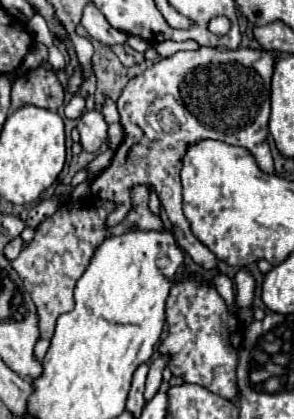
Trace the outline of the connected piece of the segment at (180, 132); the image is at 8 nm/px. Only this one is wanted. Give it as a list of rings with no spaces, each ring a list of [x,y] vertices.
[[[200,47],[196,51],[178,51],[170,57],[160,59],[154,63],[150,69],[146,69],[142,75],[134,77],[128,81],[124,91],[120,93],[116,105],[120,113],[120,123],[124,127],[124,141],[116,149],[114,159],[110,167],[106,167],[96,181],[92,181],[92,193],[102,197],[102,199],[114,199],[120,203],[120,207],[108,215],[106,227],[114,227],[126,219],[126,215],[132,211],[132,189],[134,185],[148,185],[152,187],[158,197],[160,205],[168,213],[168,219],[174,225],[174,235],[178,237],[180,249],[184,249],[200,267],[204,269],[214,269],[216,267],[216,255],[198,243],[198,239],[190,231],[190,223],[186,223],[186,217],[182,213],[182,187],[180,187],[180,165],[178,159],[182,159],[182,151],[186,151],[188,143],[196,143],[200,139],[222,139],[224,141],[224,117],[228,115],[232,125],[236,123],[254,123],[256,127],[248,127],[246,131],[246,147],[252,149],[258,165],[266,173],[274,173],[274,163],[268,147],[268,117],[270,117],[270,79],[272,79],[272,69],[278,53],[276,51],[266,51],[266,49],[250,49],[250,47],[238,47],[238,49],[216,49],[216,47]]]

